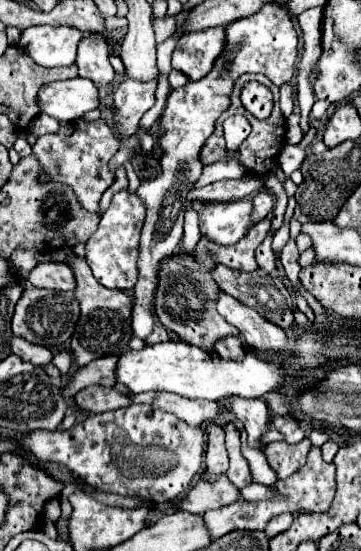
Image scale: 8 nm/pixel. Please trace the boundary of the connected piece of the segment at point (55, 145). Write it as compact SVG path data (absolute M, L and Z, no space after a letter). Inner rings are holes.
M76 121L70 125L62 125L56 135L44 135L38 137L38 141L32 145L32 155L40 161L40 175L38 179L48 181L60 181L74 189L80 205L96 213L100 193L104 193L112 183L114 175L108 171L108 161L112 155L120 149L120 141L116 139L114 131L102 121ZM60 165L60 169L58 169Z

